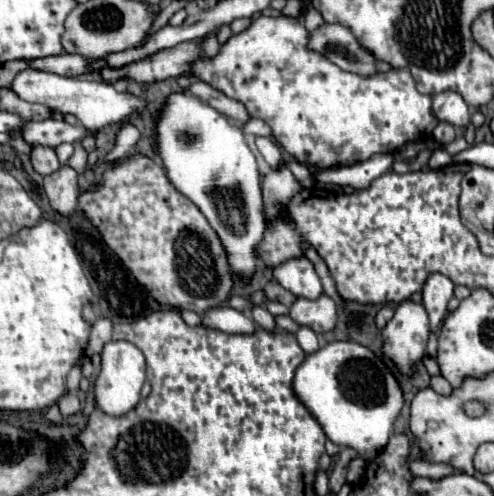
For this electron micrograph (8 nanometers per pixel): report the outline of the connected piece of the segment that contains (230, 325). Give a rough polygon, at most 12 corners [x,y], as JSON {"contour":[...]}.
{"contour":[[212,308],[202,324],[226,334],[252,334],[256,322],[234,308]]}

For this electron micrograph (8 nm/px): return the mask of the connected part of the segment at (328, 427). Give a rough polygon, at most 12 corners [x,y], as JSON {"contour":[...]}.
{"contour":[[330,342],[292,386],[338,446],[384,450],[404,406],[370,348]]}

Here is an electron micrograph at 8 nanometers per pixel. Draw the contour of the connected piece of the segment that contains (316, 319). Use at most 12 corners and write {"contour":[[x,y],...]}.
{"contour":[[328,296],[298,298],[290,318],[328,332],[336,324],[336,304]]}

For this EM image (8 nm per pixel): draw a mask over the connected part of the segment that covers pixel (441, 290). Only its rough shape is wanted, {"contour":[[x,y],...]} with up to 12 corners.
{"contour":[[432,274],[422,288],[424,308],[430,326],[446,316],[446,306],[454,296],[452,280]]}

